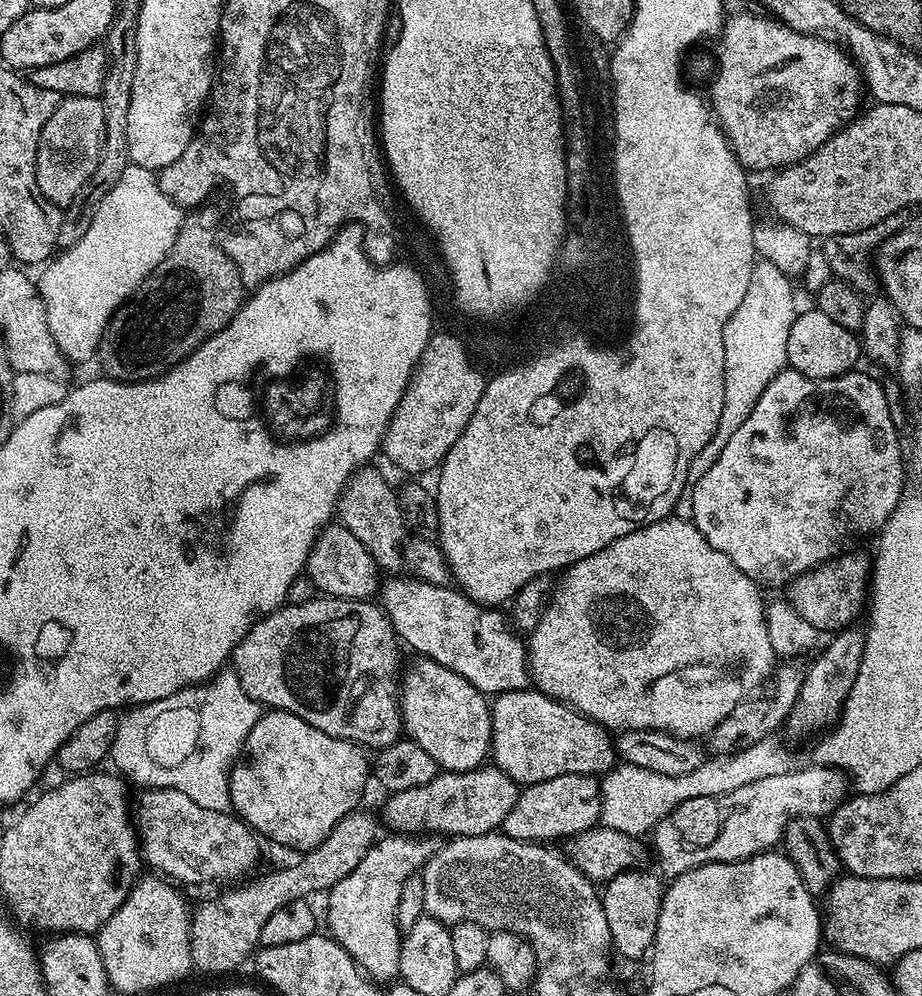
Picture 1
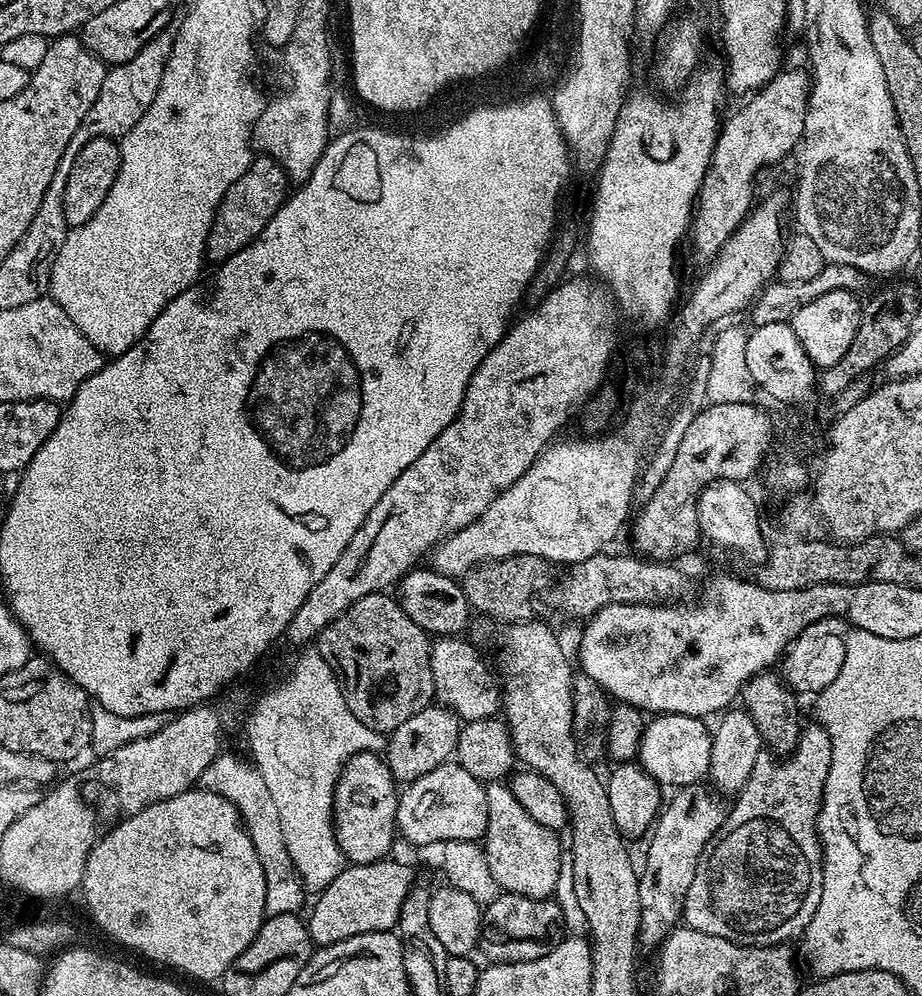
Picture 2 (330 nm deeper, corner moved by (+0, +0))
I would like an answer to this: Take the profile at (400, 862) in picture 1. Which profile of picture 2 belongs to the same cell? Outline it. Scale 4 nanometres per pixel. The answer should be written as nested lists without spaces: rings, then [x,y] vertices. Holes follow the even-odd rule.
[[[449,762],[423,774],[416,781],[409,783],[399,793],[396,802],[396,827],[401,837],[405,836],[412,844],[433,844],[439,846],[451,840],[479,841],[488,825],[486,814],[486,787],[474,774],[466,774],[462,766]]]

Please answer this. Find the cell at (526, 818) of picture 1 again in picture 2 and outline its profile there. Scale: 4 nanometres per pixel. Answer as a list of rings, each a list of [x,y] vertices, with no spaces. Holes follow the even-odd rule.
[[[385,858],[373,864],[354,864],[341,868],[338,878],[315,897],[316,905],[306,916],[308,932],[316,946],[342,942],[367,932],[386,932],[400,923],[402,902],[414,886],[412,868],[400,860]]]

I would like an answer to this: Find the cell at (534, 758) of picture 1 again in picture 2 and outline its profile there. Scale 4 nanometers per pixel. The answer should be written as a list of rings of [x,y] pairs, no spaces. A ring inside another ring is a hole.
[[[670,712],[667,714],[656,714],[645,723],[644,732],[640,736],[640,747],[638,751],[638,763],[645,768],[657,784],[667,786],[672,784],[673,789],[684,788],[687,784],[701,783],[708,775],[710,766],[710,746],[712,745],[712,734],[707,724],[701,717],[687,716]]]

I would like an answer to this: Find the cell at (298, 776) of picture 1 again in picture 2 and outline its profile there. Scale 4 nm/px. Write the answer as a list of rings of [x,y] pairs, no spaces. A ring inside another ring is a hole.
[[[375,752],[354,754],[344,763],[336,784],[336,793],[332,799],[332,819],[336,825],[336,841],[344,852],[349,865],[373,864],[385,859],[392,848],[392,839],[397,839],[396,802],[398,799],[398,781],[388,769],[387,759]]]

